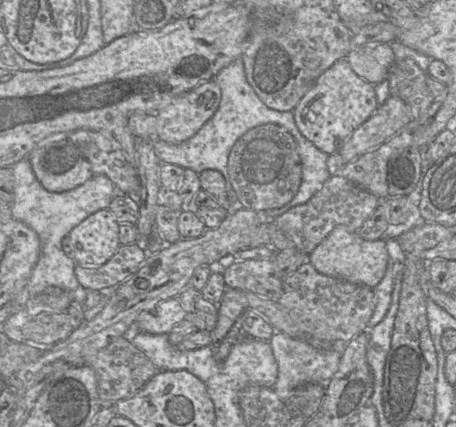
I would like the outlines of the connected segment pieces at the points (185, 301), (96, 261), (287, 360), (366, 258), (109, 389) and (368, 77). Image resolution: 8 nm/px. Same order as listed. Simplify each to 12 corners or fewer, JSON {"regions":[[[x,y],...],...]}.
{"regions":[[[187,286],[178,296],[185,320],[211,332],[218,307]],[[109,209],[69,232],[73,259],[101,266],[121,245]],[[275,332],[269,340],[283,402],[299,387],[326,384],[347,343],[319,348]],[[338,225],[308,260],[324,275],[374,289],[385,238]],[[124,337],[86,356],[101,408],[131,398],[158,372]],[[390,43],[353,47],[346,59],[373,85],[396,61]]]}

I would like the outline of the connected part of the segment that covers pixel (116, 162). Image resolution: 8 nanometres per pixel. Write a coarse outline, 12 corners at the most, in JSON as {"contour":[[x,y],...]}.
{"contour":[[88,129],[57,133],[27,159],[49,192],[105,175],[135,196],[140,179],[119,143]]}

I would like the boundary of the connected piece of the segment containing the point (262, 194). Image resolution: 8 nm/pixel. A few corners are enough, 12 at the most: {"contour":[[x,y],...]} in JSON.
{"contour":[[256,126],[234,144],[228,174],[242,208],[278,209],[297,194],[294,137]]}

